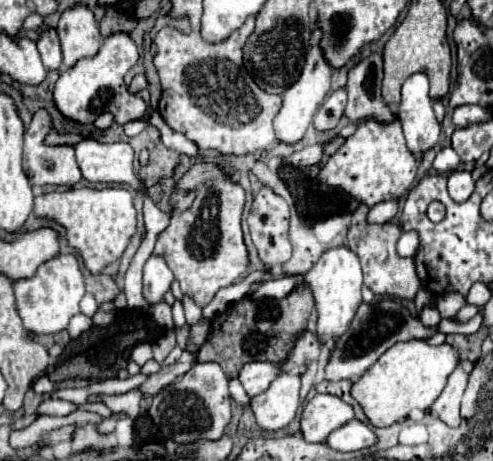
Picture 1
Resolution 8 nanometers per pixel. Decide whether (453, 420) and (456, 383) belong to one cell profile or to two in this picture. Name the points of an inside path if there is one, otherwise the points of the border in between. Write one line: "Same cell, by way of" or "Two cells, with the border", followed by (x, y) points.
Same cell, by way of (451, 402)

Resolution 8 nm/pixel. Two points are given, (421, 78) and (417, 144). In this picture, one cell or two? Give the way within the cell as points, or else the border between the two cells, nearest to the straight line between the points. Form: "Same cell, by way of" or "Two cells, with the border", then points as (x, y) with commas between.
Same cell, by way of (414, 143)

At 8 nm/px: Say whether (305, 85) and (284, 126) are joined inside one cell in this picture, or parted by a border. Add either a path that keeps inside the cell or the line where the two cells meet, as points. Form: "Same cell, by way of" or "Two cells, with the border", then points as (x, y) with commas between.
Same cell, by way of (296, 105)

